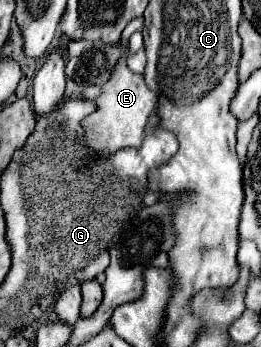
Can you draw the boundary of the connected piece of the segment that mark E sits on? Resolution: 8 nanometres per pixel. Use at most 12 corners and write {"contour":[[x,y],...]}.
{"contour":[[121,59],[83,121],[103,155],[139,147],[157,97]]}

